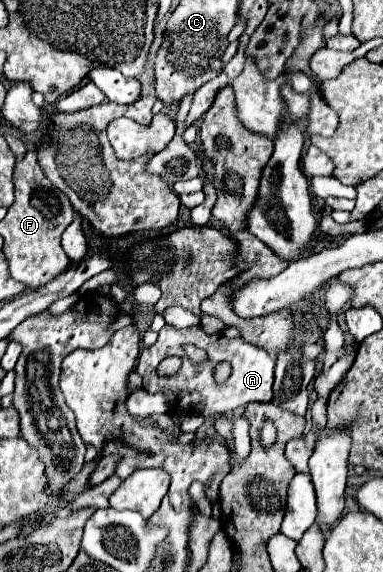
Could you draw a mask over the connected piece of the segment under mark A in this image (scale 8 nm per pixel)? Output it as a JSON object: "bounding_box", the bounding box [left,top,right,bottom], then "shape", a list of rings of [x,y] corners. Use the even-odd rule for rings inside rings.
{"bounding_box":[137,324,275,418],"shape":[[[165,324],[159,330],[159,338],[153,346],[143,346],[137,372],[143,376],[143,388],[147,392],[161,392],[169,400],[177,400],[177,410],[187,410],[193,412],[197,402],[205,402],[203,410],[199,412],[205,418],[213,418],[225,412],[231,412],[235,408],[243,408],[251,402],[271,402],[273,398],[273,370],[275,370],[275,356],[271,356],[267,350],[253,346],[245,342],[243,338],[227,338],[223,334],[207,334],[201,326],[191,326],[191,328],[175,328],[171,324]],[[193,344],[201,348],[207,358],[199,364],[193,364],[185,352],[185,346]],[[169,356],[179,356],[181,358],[181,368],[175,374],[175,378],[159,378],[157,376],[157,366],[161,360]],[[219,362],[229,362],[231,364],[231,374],[225,380],[225,384],[215,382],[215,366]]]}

